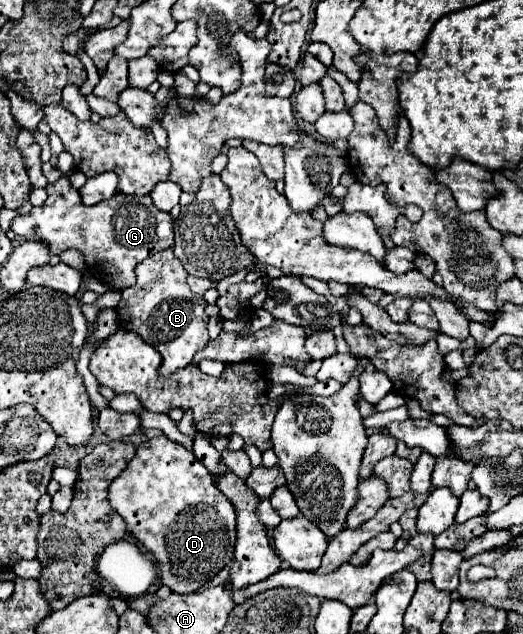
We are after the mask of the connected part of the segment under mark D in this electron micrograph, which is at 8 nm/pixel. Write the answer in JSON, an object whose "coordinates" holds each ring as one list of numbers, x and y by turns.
{"coordinates":[[166,436,152,438,138,446,132,464,108,488,112,508,126,520,128,532,158,560,160,580,176,594,192,594,208,584,234,558,236,544,236,510,232,502,216,490,214,476,184,446]]}

